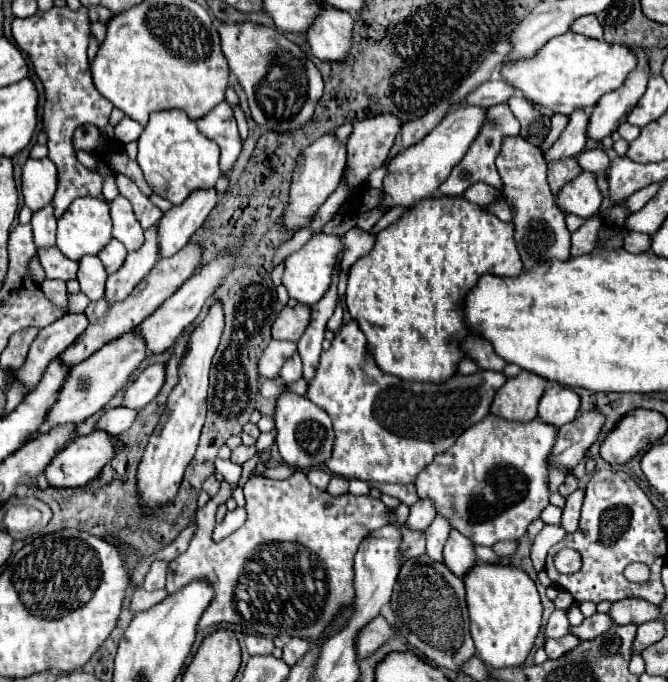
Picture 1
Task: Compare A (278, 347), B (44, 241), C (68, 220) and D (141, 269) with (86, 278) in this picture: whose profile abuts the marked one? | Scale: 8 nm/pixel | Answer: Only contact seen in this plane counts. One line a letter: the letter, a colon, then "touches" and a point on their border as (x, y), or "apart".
A: apart
B: apart
C: touches (85, 255)
D: touches (104, 286)

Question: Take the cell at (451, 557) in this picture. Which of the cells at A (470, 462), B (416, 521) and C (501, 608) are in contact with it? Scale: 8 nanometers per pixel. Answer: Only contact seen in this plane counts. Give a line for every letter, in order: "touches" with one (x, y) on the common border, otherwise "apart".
A: touches (464, 534)
B: apart
C: touches (470, 570)

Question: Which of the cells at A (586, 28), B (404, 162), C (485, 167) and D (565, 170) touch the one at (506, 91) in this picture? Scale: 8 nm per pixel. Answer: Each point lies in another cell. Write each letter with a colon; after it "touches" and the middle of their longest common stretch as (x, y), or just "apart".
A: apart
B: touches (475, 104)
C: touches (497, 104)
D: apart

